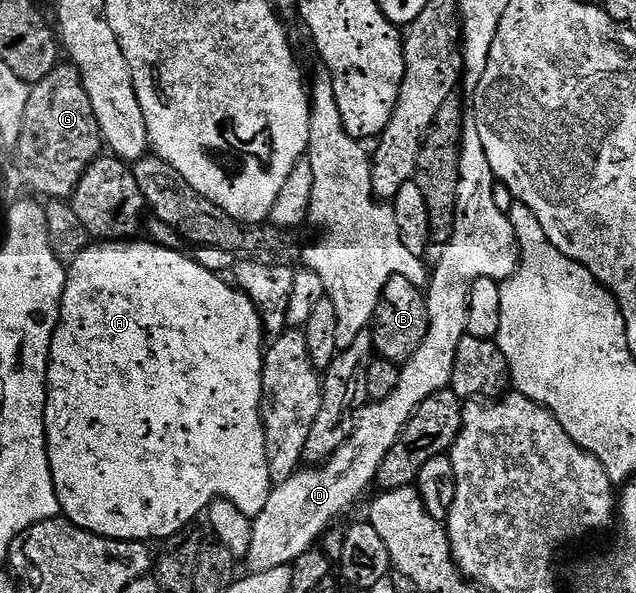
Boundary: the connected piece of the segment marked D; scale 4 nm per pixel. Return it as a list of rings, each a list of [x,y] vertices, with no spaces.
[[[475,118],[464,120],[462,145],[460,146],[460,180],[458,181],[458,201],[456,202],[456,220],[452,236],[447,245],[441,250],[440,258],[435,260],[430,271],[430,282],[426,288],[428,297],[428,332],[418,345],[418,353],[410,357],[408,362],[400,367],[398,389],[386,397],[386,401],[369,402],[359,412],[354,433],[329,457],[328,462],[319,469],[301,469],[291,475],[286,481],[275,484],[270,493],[270,501],[266,501],[266,509],[252,519],[252,540],[248,546],[246,560],[249,572],[278,569],[295,564],[307,551],[317,546],[318,540],[333,526],[332,523],[343,511],[348,511],[360,499],[360,494],[376,483],[376,474],[390,449],[404,432],[404,426],[410,417],[430,397],[439,391],[449,390],[454,373],[454,359],[458,357],[458,341],[468,334],[468,298],[474,281],[479,279],[494,279],[508,281],[515,273],[516,267],[521,266],[520,244],[516,242],[516,234],[512,228],[511,218],[494,202],[494,189],[498,182],[496,174],[490,169],[490,161],[486,158],[486,149],[482,149],[482,136],[478,134]]]

